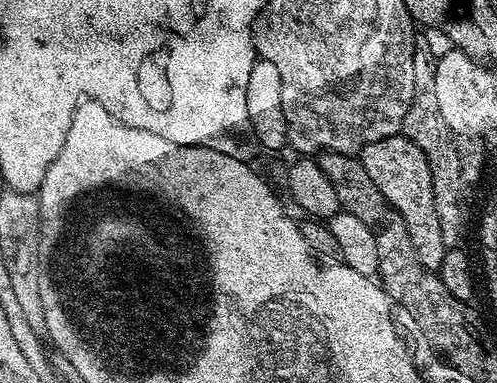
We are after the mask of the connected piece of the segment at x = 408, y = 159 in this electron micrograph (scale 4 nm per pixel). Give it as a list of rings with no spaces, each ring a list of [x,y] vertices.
[[[397,133],[366,146],[361,152],[361,161],[394,217],[400,218],[405,224],[409,240],[413,243],[413,253],[419,263],[425,269],[437,272],[449,248],[445,244],[445,236],[441,236],[437,200],[433,200],[433,176],[429,172],[429,160],[425,160],[425,152],[421,152],[421,148],[413,144],[413,140]]]

